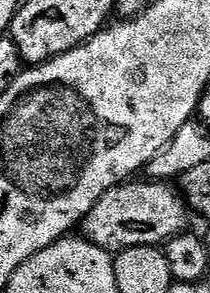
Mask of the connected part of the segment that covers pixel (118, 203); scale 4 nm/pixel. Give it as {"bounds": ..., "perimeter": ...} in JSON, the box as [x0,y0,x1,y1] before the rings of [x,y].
{"bounds":[82,182,190,254],"perimeter":[[[125,182],[117,184],[86,214],[82,225],[83,235],[109,254],[125,252],[134,246],[164,246],[169,240],[183,233],[189,226],[190,209],[183,196],[168,182]]]}

